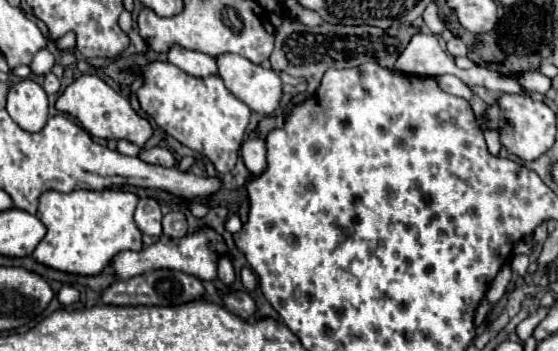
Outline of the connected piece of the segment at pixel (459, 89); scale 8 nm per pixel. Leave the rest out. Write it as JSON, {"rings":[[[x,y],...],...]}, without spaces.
{"rings":[[[439,75],[439,77],[433,77],[439,85],[439,89],[443,89],[445,93],[451,93],[451,95],[457,95],[457,97],[463,97],[463,99],[469,99],[473,95],[473,91],[457,77],[453,75]]]}

